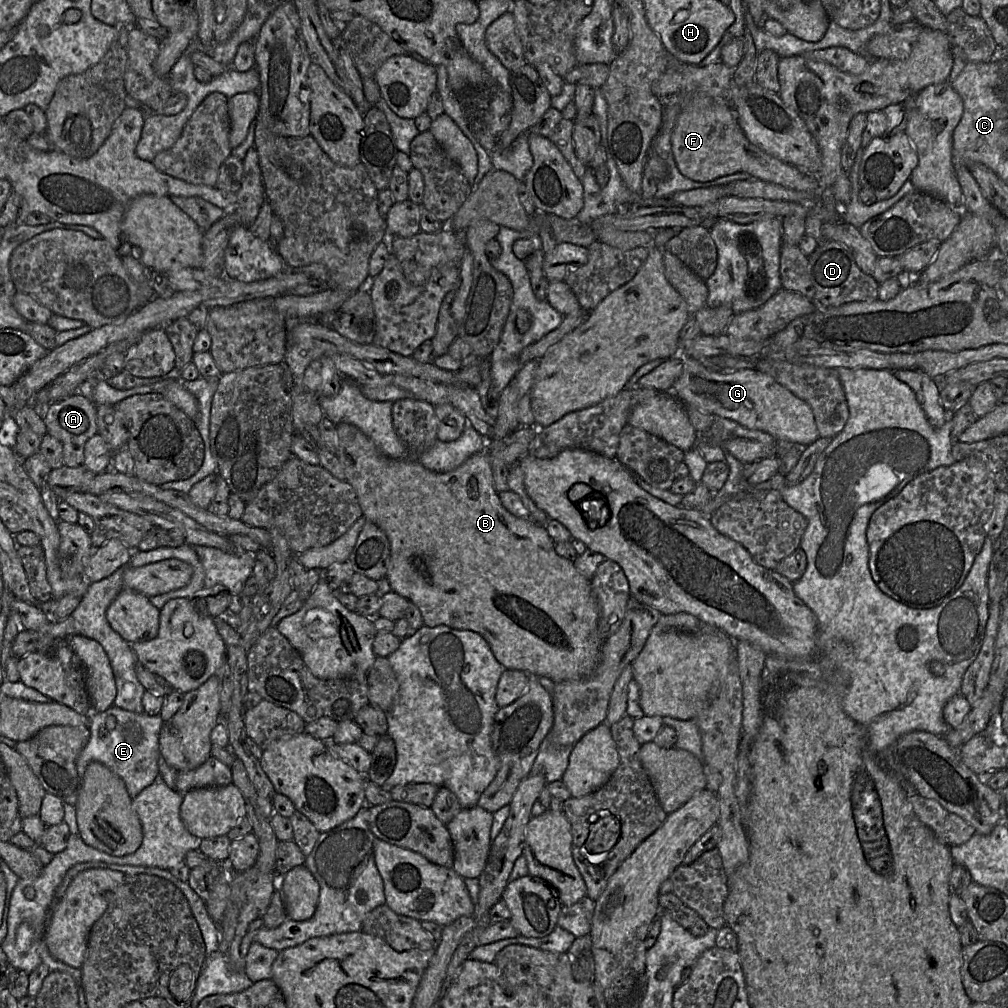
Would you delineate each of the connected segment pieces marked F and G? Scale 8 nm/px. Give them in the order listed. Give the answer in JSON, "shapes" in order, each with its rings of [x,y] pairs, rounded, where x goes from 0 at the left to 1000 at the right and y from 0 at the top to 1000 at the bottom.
{"shapes":[[[[689,95],[687,104],[676,109],[672,115],[666,133],[666,147],[676,173],[690,181],[740,171],[745,177],[791,189],[813,192],[815,188],[809,174],[794,170],[744,141],[725,103],[717,97]]],[[[679,352],[678,358],[677,369],[667,390],[679,403],[725,416],[740,425],[763,430],[770,437],[784,438],[796,443],[805,441],[813,434],[805,404],[764,372],[750,365],[712,369]]]]}

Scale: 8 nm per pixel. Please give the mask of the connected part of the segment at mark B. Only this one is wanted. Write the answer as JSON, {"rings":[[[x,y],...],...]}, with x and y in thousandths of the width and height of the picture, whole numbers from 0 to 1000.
{"rings":[[[337,420],[332,422],[332,426],[332,451],[340,463],[343,477],[354,491],[359,512],[373,520],[387,538],[387,553],[383,568],[387,584],[417,605],[421,621],[430,623],[441,620],[449,624],[470,626],[481,634],[490,652],[501,664],[518,666],[534,673],[542,672],[550,678],[579,674],[589,667],[595,655],[599,636],[593,626],[593,602],[586,587],[586,576],[571,565],[567,557],[551,548],[551,538],[545,532],[542,521],[535,521],[527,515],[512,513],[498,501],[489,479],[485,454],[487,443],[482,443],[479,448],[468,451],[446,468],[435,469],[423,465],[413,452],[405,455],[389,455],[380,451],[371,438],[351,422]]]}

